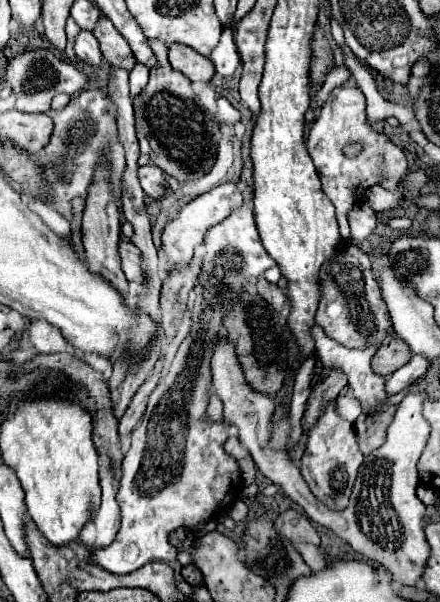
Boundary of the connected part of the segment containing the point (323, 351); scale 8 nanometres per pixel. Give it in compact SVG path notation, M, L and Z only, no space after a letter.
M314 325L312 327L312 339L316 343L316 353L322 361L324 367L330 367L330 365L336 365L340 367L346 375L348 375L348 385L350 389L354 391L356 399L360 401L362 405L362 413L358 417L358 421L354 423L354 429L356 429L356 441L360 445L360 451L364 455L370 455L374 449L378 449L384 441L386 441L386 429L390 425L390 421L394 419L394 413L396 413L396 405L390 405L386 403L388 401L388 393L384 389L386 385L386 377L380 377L376 373L372 373L372 367L370 367L370 359L372 359L372 349L346 349L342 345L338 345L336 341L328 339L324 335L324 329L320 325Z

